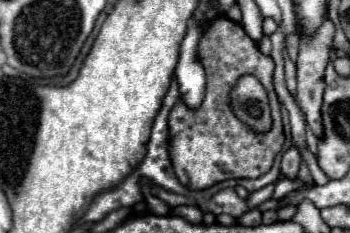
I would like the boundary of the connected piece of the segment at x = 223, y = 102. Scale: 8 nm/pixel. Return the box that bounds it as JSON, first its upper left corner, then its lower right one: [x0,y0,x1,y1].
[168,18,284,190]

